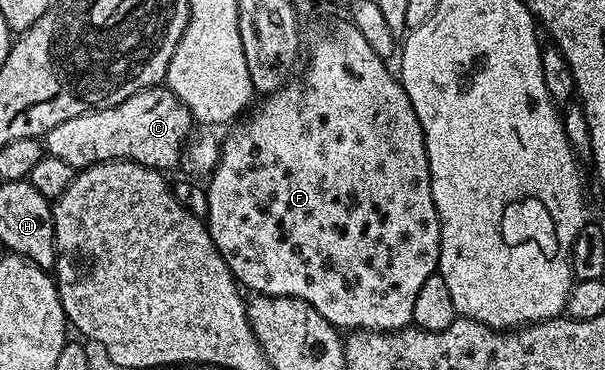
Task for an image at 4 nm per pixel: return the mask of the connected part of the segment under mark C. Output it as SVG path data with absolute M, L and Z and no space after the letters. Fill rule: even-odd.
M157 85L134 93L113 107L87 111L78 117L70 117L70 121L62 121L62 125L54 125L54 129L42 136L42 147L47 154L59 157L74 169L93 167L95 163L109 163L115 159L128 159L131 163L141 163L164 173L167 167L174 166L179 159L181 162L182 152L193 134L192 127L194 120L182 101L178 101L178 97L167 85Z

